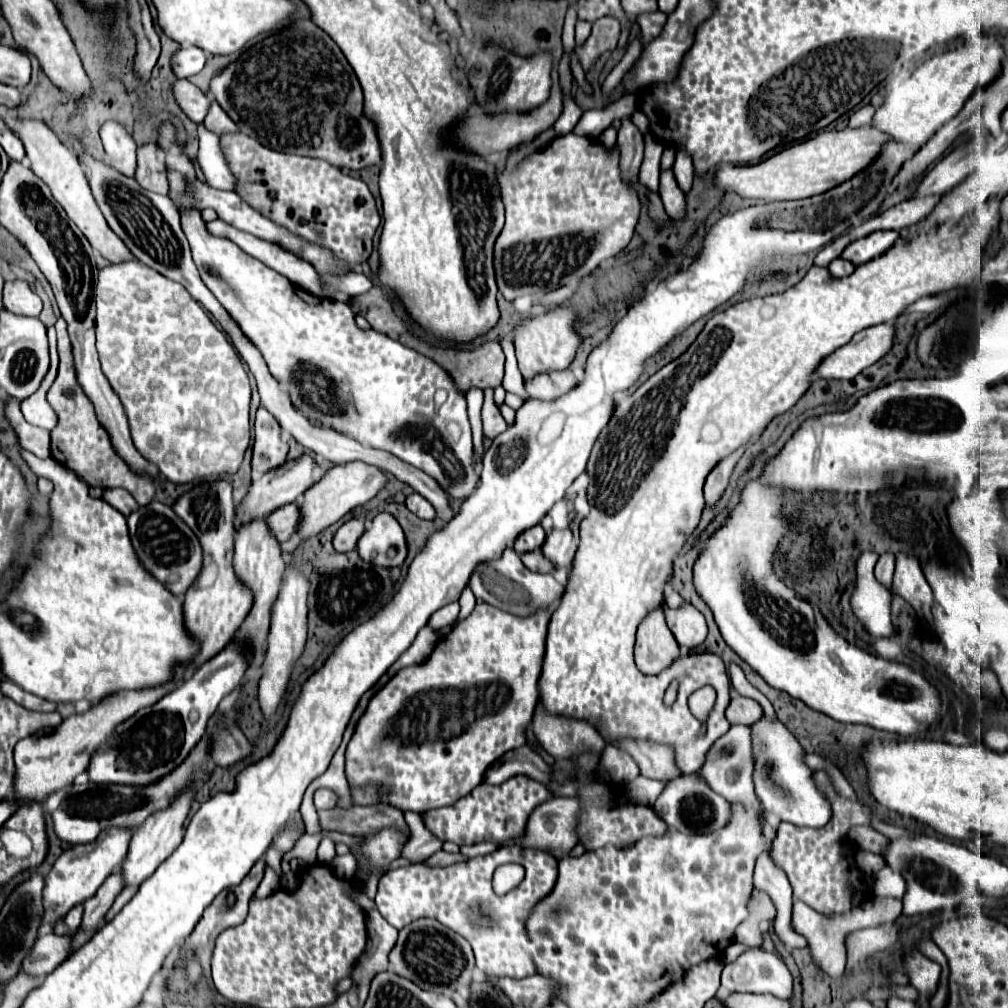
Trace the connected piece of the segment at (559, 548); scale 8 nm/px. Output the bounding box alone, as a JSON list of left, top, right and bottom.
[541,529,577,569]

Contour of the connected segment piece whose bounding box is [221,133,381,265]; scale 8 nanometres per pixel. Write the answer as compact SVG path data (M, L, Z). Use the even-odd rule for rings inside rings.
M243 133L225 135L221 149L233 175L239 179L237 193L243 195L251 207L267 211L271 219L279 219L279 223L287 223L291 231L299 231L299 235L307 235L307 239L331 247L335 255L343 255L343 259L351 259L351 263L361 265L361 261L371 255L373 235L381 217L371 191L361 179L343 175L339 167L323 159L267 149Z

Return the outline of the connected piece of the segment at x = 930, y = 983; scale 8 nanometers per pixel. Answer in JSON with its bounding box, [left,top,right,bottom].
[903,953,941,1001]

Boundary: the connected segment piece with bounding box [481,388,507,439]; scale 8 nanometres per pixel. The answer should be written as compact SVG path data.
M487 388L484 390L484 403L483 403L483 433L485 437L493 439L495 435L503 433L507 429L507 423L499 411L499 407L495 407L495 401L493 398L494 390Z

